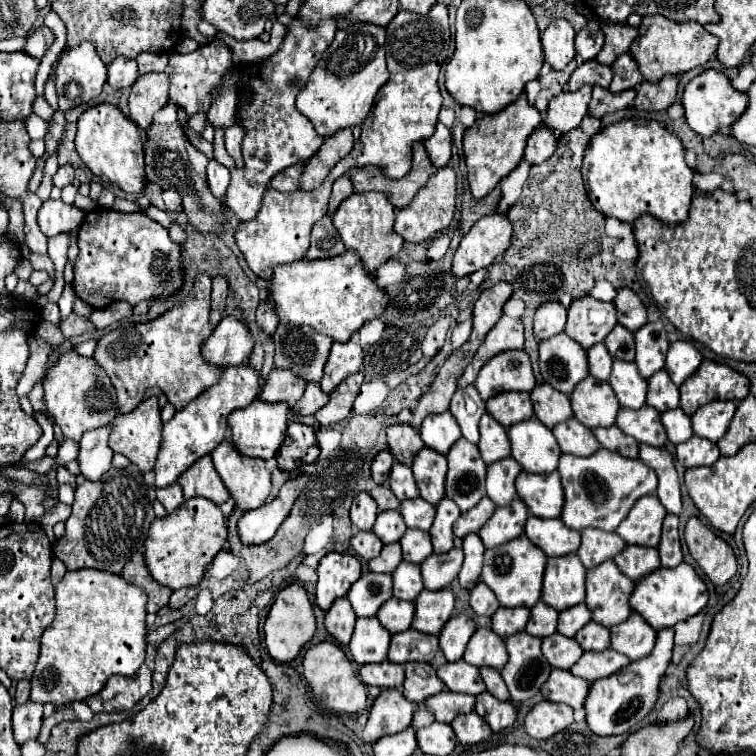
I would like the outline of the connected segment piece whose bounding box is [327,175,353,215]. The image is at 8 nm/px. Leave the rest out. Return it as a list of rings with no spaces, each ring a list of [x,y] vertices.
[[[341,175],[339,179],[335,179],[333,193],[331,193],[331,199],[329,199],[329,211],[327,211],[327,215],[333,215],[335,209],[339,207],[339,203],[343,199],[347,199],[351,193],[353,193],[353,185],[351,185],[351,181],[349,181],[347,175]]]

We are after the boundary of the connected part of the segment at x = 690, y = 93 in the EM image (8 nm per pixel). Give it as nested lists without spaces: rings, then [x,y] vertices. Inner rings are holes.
[[[707,69],[707,71],[699,73],[697,77],[693,77],[687,83],[681,103],[683,103],[683,109],[685,109],[685,121],[687,121],[689,129],[695,131],[697,135],[709,137],[709,135],[713,135],[717,131],[719,125],[731,127],[741,117],[741,113],[747,107],[747,95],[735,91],[731,87],[729,79],[721,71]]]

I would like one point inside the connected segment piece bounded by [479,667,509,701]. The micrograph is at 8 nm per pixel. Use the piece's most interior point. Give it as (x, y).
(492, 677)

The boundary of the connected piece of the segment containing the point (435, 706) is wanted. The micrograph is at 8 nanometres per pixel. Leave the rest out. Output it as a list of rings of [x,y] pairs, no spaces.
[[[441,691],[425,701],[425,705],[433,711],[435,721],[451,723],[461,713],[471,713],[475,707],[475,697],[459,695],[453,691]]]

